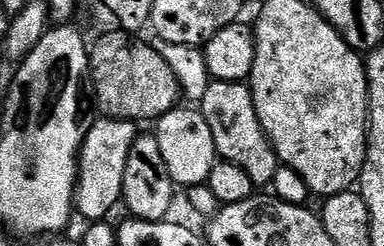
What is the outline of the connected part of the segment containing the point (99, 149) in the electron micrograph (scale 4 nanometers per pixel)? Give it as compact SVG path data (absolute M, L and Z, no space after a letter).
M98 118L86 129L86 140L78 157L78 186L74 194L77 215L82 215L86 222L102 222L114 207L119 207L124 186L124 170L128 166L128 150L132 150L132 142L140 135L139 129L131 121L113 118Z

